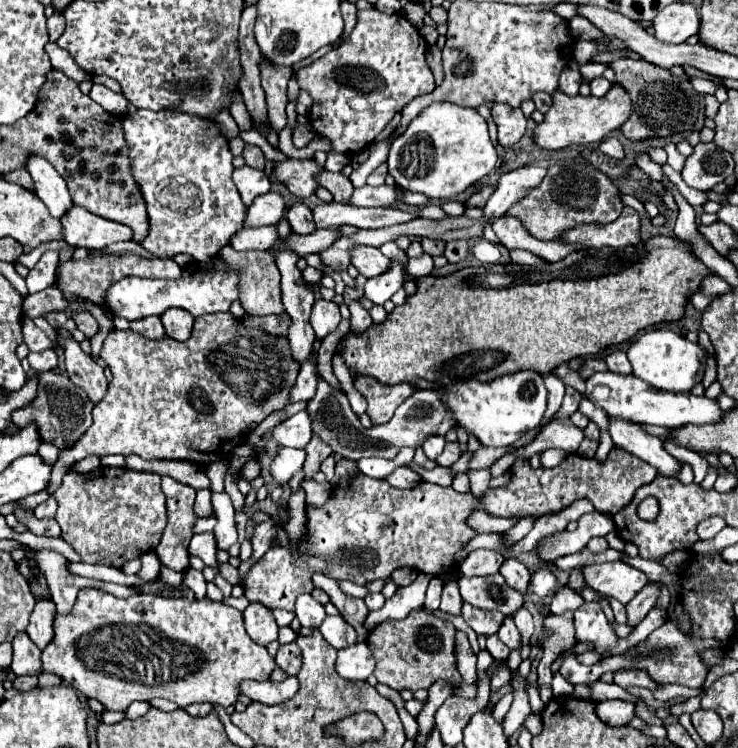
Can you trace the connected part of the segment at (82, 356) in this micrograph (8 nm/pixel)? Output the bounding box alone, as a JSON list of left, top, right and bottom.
[60,329,106,403]

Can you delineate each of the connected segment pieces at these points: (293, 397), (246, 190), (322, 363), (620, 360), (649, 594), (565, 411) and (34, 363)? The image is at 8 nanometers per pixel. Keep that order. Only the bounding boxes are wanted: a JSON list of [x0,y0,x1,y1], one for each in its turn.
[[290,353,318,401],[234,165,270,205],[318,321,350,387],[606,351,632,375],[626,583,660,627],[558,387,582,417],[28,349,56,371]]

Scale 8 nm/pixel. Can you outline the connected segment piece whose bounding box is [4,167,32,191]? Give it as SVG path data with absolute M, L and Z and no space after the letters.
M24 167L14 169L12 173L6 173L4 179L10 181L10 183L18 183L18 185L22 185L22 187L26 187L26 189L32 191L32 179L30 179L30 175L28 175L28 171Z

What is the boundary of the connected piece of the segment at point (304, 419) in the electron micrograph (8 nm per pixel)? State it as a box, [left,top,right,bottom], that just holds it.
[274,411,312,449]

